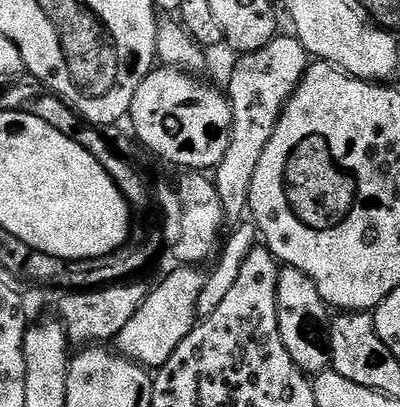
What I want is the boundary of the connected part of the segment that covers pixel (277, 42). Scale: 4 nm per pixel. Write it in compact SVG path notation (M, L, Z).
M293 34L282 35L275 35L268 46L260 50L239 55L230 72L228 99L232 110L232 130L228 150L212 176L227 217L230 218L247 215L252 176L256 174L264 146L268 146L286 103L300 86L308 67L308 53L298 37Z

